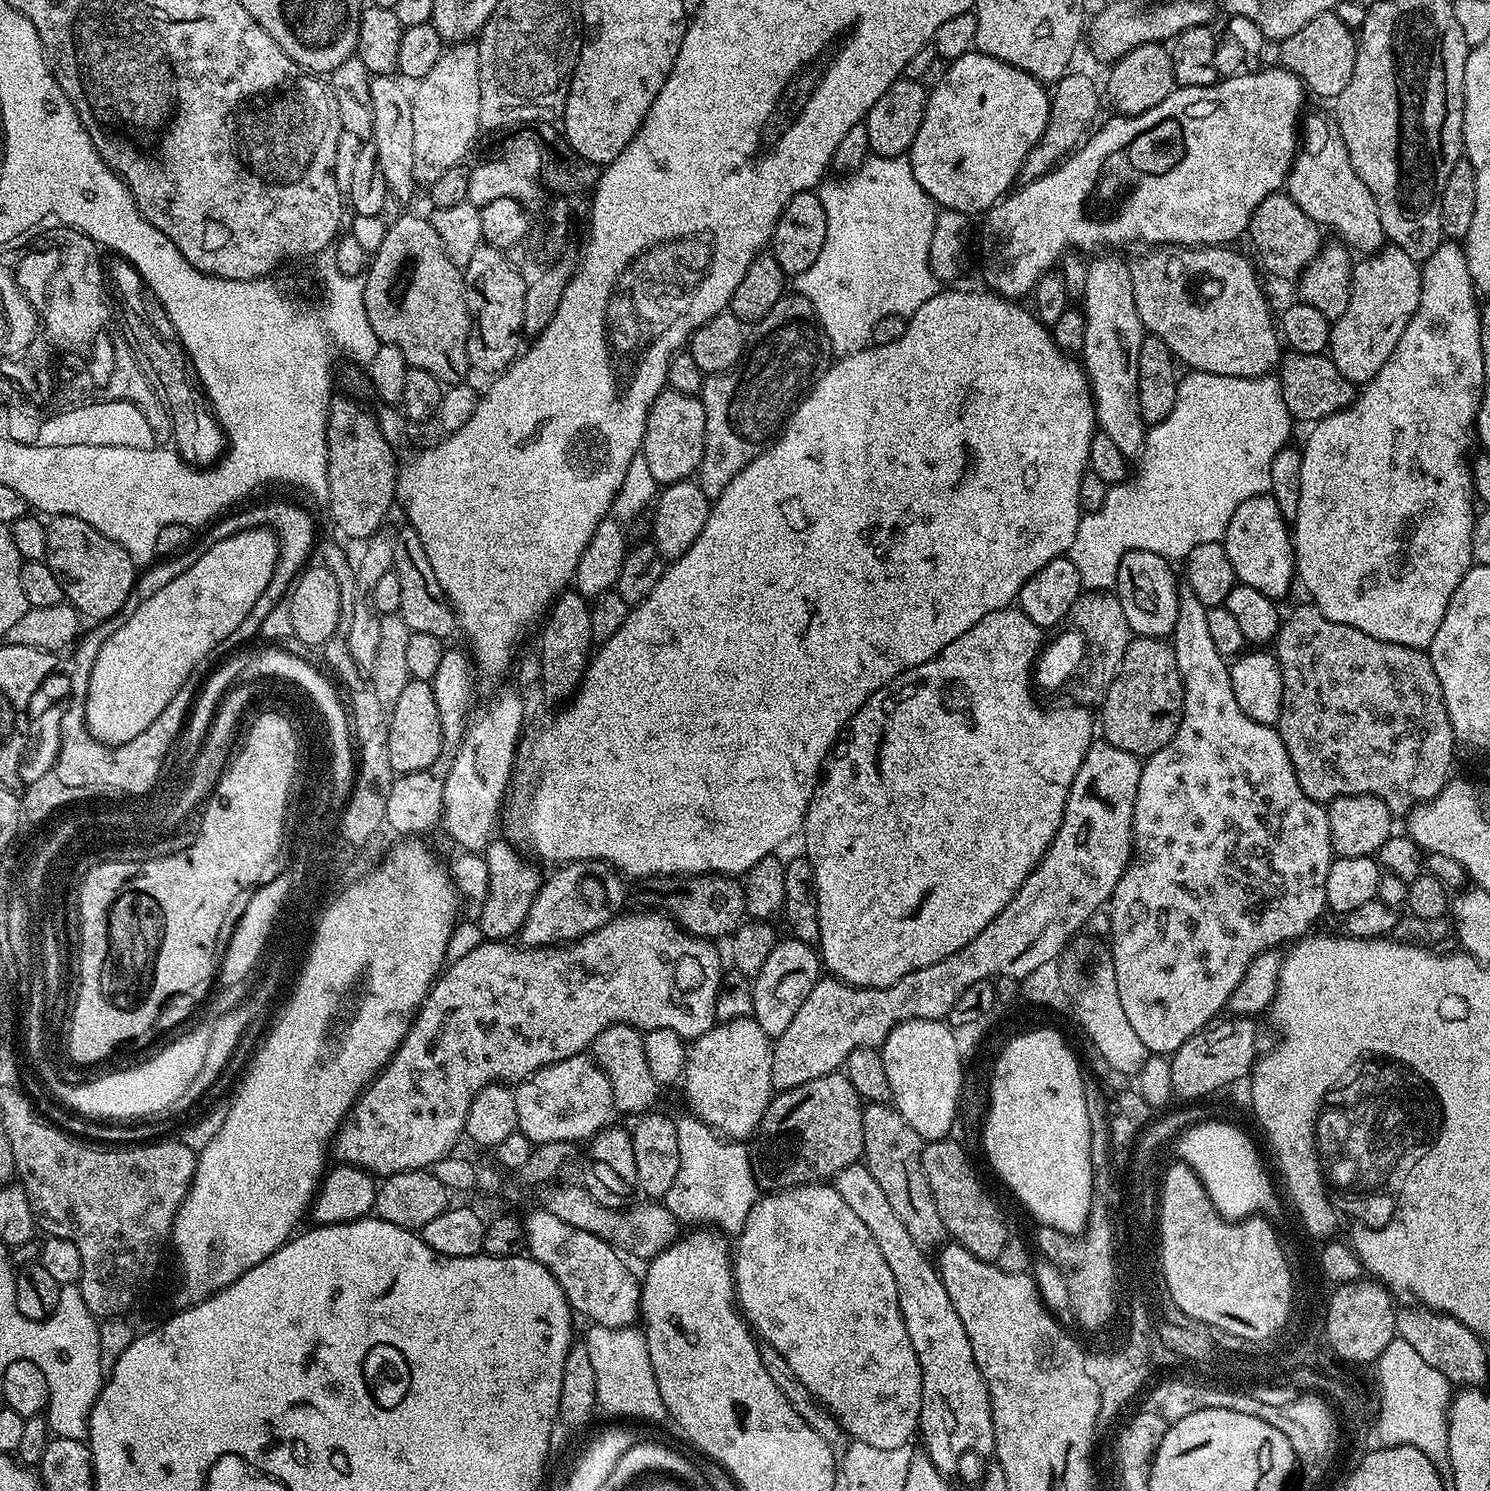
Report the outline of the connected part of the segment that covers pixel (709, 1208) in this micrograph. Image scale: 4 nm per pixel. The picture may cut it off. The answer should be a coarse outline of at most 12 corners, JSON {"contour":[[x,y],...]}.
{"contour":[[679,1117],[673,1217],[737,1236],[758,1199],[743,1143]]}

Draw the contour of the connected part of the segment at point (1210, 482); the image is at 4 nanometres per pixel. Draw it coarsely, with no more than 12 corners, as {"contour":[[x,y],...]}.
{"contour":[[1195,370],[1066,555],[1183,561],[1268,492],[1294,421],[1275,375]]}

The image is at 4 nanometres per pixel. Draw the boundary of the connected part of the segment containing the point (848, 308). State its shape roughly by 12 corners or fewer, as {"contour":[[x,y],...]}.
{"contour":[[911,159],[825,179],[795,277],[843,358],[938,291],[937,205]]}

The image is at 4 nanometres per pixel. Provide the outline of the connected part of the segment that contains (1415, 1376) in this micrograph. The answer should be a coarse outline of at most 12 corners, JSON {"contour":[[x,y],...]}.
{"contour":[[1393,1341],[1381,1432],[1449,1471],[1448,1379]]}

